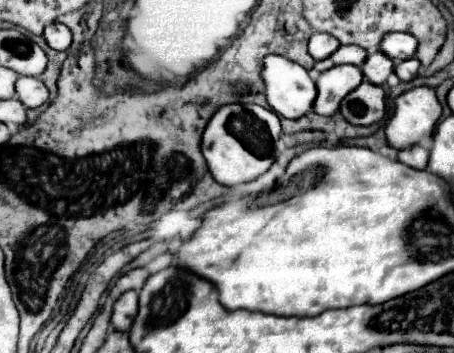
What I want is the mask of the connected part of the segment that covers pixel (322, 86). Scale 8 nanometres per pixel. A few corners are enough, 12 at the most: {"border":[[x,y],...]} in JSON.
{"border":[[336,65],[318,75],[314,113],[334,115],[362,83],[362,69]]}

